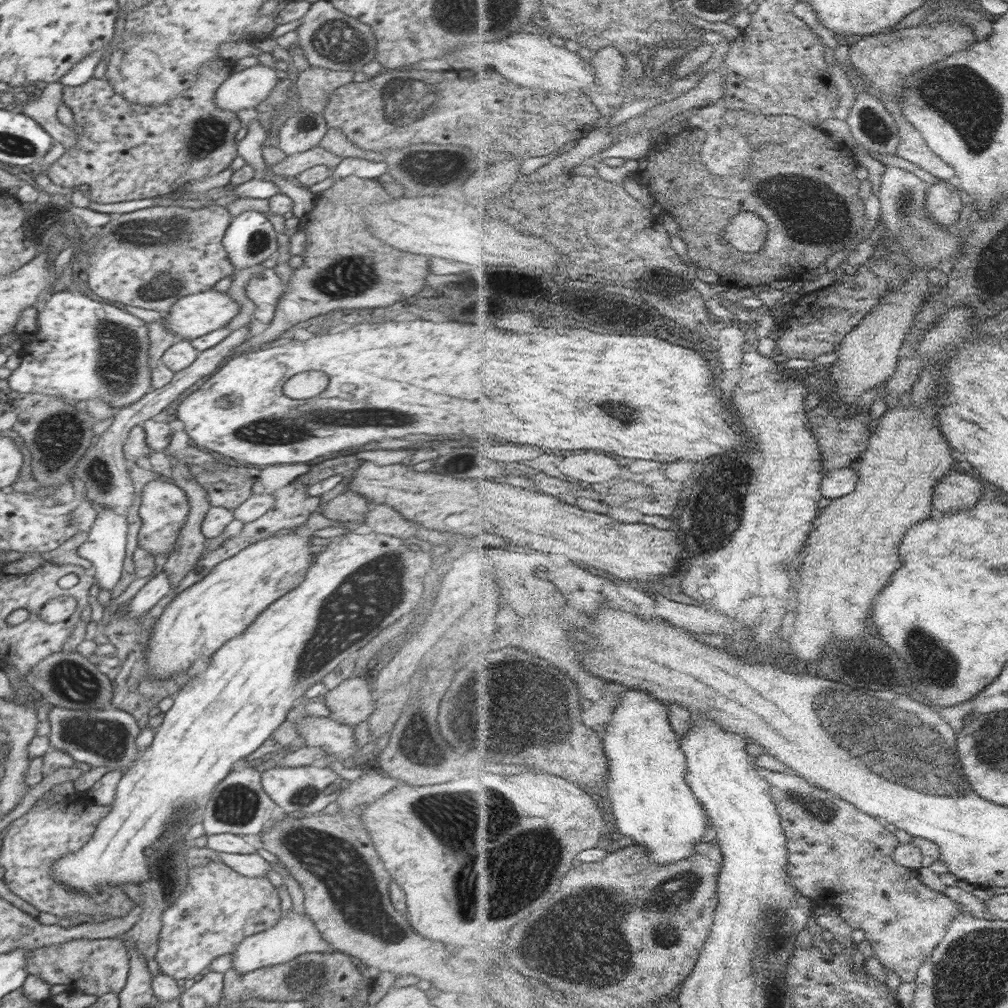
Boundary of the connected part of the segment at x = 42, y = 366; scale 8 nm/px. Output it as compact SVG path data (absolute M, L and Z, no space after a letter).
M60 291L52 293L44 308L38 311L36 324L40 330L34 334L22 335L27 346L20 350L20 365L7 378L9 387L20 394L48 394L64 401L83 402L101 400L111 410L117 411L129 404L134 404L154 388L151 385L149 367L148 336L149 325L136 315L126 311L121 305L93 300L82 292Z

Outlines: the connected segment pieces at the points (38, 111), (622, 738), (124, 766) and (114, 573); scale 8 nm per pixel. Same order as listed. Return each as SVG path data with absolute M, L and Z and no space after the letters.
M52 82L42 85L41 88L35 102L22 103L17 111L38 122L53 140L61 142L66 150L70 149L77 143L78 134L57 118L57 110L60 104L64 103L64 86L60 82Z
M629 689L623 694L619 702L615 717L609 724L607 734L604 737L605 745L609 759L611 760L611 779L609 780L608 790L605 791L604 798L610 800L612 806L607 806L611 809L616 817L618 830L626 836L632 837L639 845L646 845L649 848L649 857L656 862L656 864L667 865L668 863L688 859L693 856L696 845L702 842L706 830L708 830L710 823L710 813L704 806L704 803L691 787L691 783L687 779L689 762L686 751L682 746L682 736L676 732L675 726L671 723L672 708L661 699L658 699L648 691Z
M54 707L47 715L50 721L51 748L74 756L73 759L78 762L85 762L94 768L108 768L124 773L140 755L136 749L136 736L141 729L135 714L114 708L72 710Z
M102 507L98 509L98 518L94 526L90 528L83 542L75 549L77 555L92 563L91 573L95 576L100 590L111 592L121 579L126 556L127 530L125 516L122 512L112 510L112 507Z

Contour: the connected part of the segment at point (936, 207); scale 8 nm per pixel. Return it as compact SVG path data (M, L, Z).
M940 181L928 186L926 205L927 211L937 223L954 228L963 207L956 181Z

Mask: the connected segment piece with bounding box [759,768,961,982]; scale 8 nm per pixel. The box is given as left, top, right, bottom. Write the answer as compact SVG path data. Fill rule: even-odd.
M760 768L759 771L771 782L773 797L779 803L789 840L790 873L795 885L813 900L834 900L834 904L842 909L847 924L867 932L874 954L882 959L885 966L893 969L904 982L914 982L923 962L944 938L948 924L961 912L959 904L948 895L931 890L920 880L918 869L902 866L895 859L896 849L901 843L892 830L886 830L885 821L870 815L834 792L814 786L814 782L796 772L774 772L766 768Z

